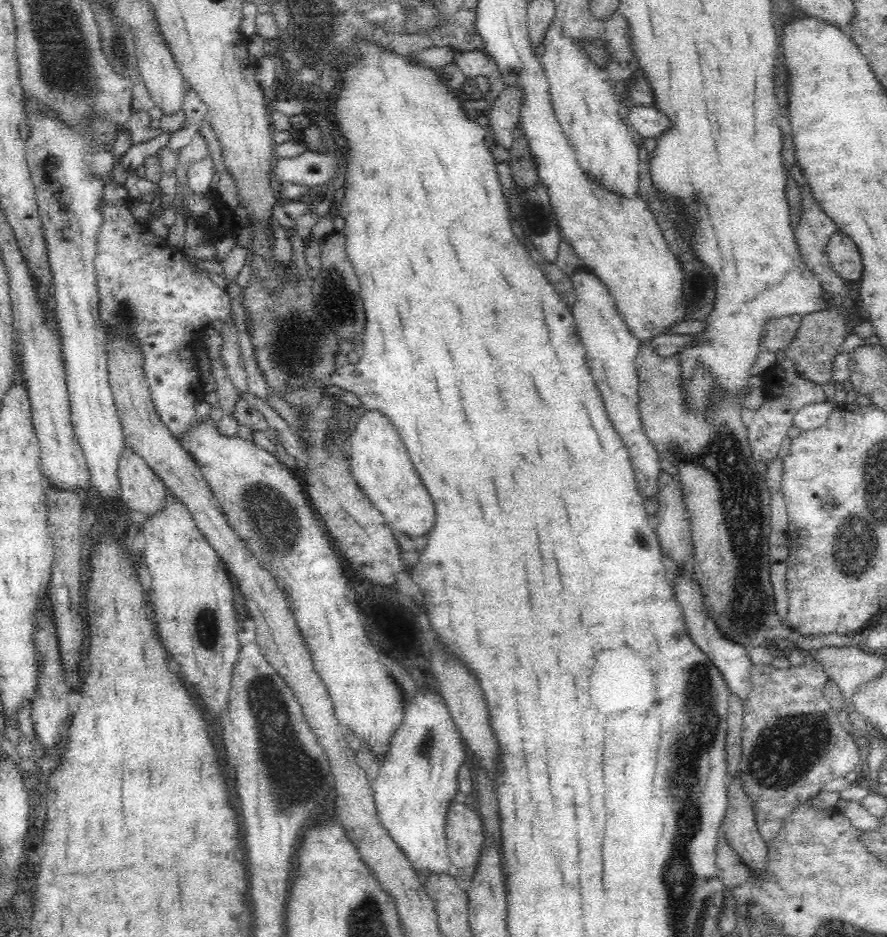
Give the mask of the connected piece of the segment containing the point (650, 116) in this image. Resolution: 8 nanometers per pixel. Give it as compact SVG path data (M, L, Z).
M633 105L624 112L626 122L630 129L641 138L658 138L668 127L671 122L668 117L655 107Z

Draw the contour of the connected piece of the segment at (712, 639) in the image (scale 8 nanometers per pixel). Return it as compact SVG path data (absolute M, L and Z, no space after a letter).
M676 566L670 571L671 581L674 584L675 598L682 609L687 631L693 643L718 667L731 694L735 694L742 701L750 694L751 668L753 662L749 659L746 647L733 640L728 640L709 618L703 607L704 595L698 587L698 581L694 578L693 571L685 566Z

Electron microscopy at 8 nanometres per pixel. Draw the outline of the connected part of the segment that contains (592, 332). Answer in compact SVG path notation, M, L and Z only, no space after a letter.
M578 268L571 276L576 291L576 302L570 307L576 319L577 333L586 351L586 363L592 379L600 391L606 414L626 445L635 480L641 496L646 499L659 496L659 477L663 463L652 441L642 429L639 411L639 380L636 356L643 342L637 339L617 311L614 299L606 285L593 272Z

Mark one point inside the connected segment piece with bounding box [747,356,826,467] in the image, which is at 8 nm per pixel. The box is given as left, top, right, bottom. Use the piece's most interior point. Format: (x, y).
(786, 391)

